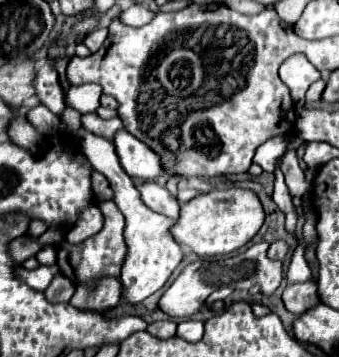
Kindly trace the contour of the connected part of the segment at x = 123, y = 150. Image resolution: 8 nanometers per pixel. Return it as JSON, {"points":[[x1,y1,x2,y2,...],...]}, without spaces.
{"points":[[119,130,115,134,113,144,119,154,121,166,129,176,157,178,159,174,165,172,161,156,155,150,151,150,147,144,143,144,141,140,137,140,133,134,129,134,127,130]]}

